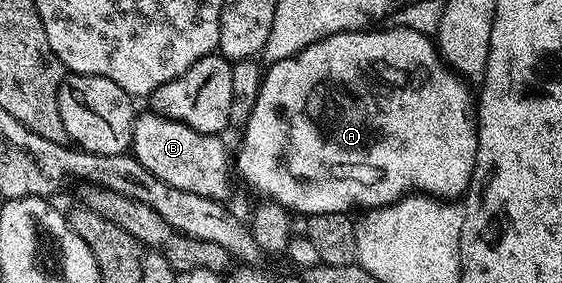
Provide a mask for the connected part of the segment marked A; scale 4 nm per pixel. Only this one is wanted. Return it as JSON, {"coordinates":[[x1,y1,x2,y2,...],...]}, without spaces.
{"coordinates":[[388,27,388,32,375,32,376,30,360,30,358,32,338,32,332,36,326,36,323,40,318,40,315,44,311,44,305,50,298,52,296,56,285,58,281,62,270,65,262,73,262,84,260,86,260,93,257,94,256,105,253,106,252,113,249,114,247,124,241,128,243,133,243,141,239,144,239,157,234,157,233,164,239,167,239,176,252,188,255,192,260,192,263,198,266,198,272,204,279,204,282,208,287,209,292,214,303,212,304,217,316,216,317,214,325,214,326,212,346,212,350,213,351,208,359,208,358,210,370,210,372,208,380,208,386,204,393,204,397,200,403,199,414,189,416,193,426,194,436,198,459,198,467,191,467,187,471,184,471,175,475,169,475,155,477,154,477,124,473,119,473,96,467,93,467,88,462,79,458,75,452,74,450,71,445,70,444,65,441,63,440,57,437,55,436,47,432,41,426,36,422,36,416,30,398,27]]}

